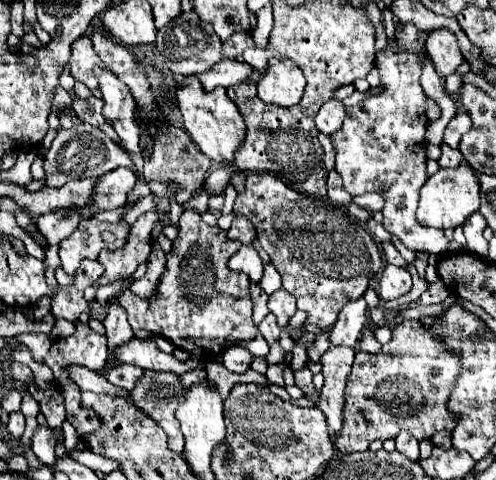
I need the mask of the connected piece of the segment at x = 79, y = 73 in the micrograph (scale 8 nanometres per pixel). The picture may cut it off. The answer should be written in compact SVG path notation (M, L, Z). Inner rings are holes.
M88 35L76 39L72 43L72 59L70 59L70 73L74 81L82 81L88 89L98 89L98 79L94 75L96 67L108 69L106 63L94 51L92 39Z

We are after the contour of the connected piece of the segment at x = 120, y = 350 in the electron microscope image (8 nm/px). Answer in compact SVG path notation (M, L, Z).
M132 337L128 343L122 343L114 349L114 355L118 363L130 363L138 365L142 369L154 369L154 371L174 371L174 373L186 373L196 367L204 367L204 361L190 357L188 361L178 361L168 353L162 353L152 341L140 341Z

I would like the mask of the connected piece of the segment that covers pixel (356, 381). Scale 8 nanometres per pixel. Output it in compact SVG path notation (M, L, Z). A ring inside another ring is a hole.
M402 319L392 329L390 343L386 343L376 355L370 355L364 351L356 353L356 359L344 389L344 423L342 423L342 431L336 433L334 437L336 449L340 453L366 451L372 441L394 439L402 429L410 431L418 441L426 441L438 431L452 431L454 415L446 411L446 399L458 379L460 365L462 365L460 359L454 357L444 345L436 343L432 335L428 335L420 327L418 321Z

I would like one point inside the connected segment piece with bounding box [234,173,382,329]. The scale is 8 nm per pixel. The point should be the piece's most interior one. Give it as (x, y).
(325, 258)

